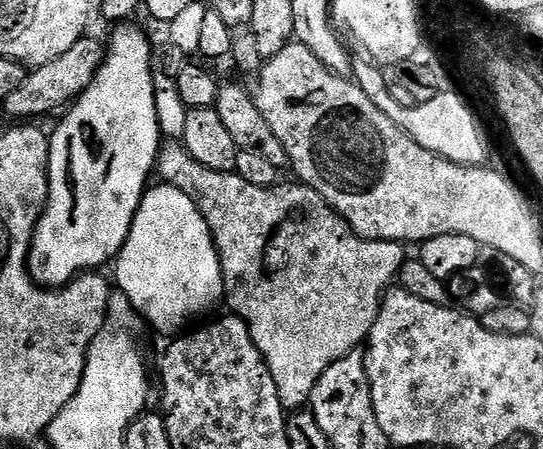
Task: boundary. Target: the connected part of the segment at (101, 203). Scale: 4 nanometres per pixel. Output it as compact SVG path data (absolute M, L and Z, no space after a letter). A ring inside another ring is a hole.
M120 26L116 33L112 36L112 41L107 41L106 44L106 55L104 57L104 64L98 70L98 74L94 78L94 82L90 84L90 86L77 98L76 101L63 113L64 121L61 122L60 125L56 128L56 133L53 131L51 133L49 142L48 142L48 204L44 208L43 214L40 216L40 220L36 223L36 233L32 235L32 247L28 252L28 268L32 273L33 280L36 281L37 284L46 287L46 288L62 288L65 284L68 284L70 281L75 280L77 276L90 272L93 270L103 269L103 264L107 262L115 261L116 257L119 256L120 251L122 250L122 246L126 242L126 238L130 234L130 230L132 229L132 223L134 222L134 218L136 217L136 211L138 210L138 206L142 202L142 198L144 197L146 189L149 187L150 181L148 181L148 175L153 175L154 169L158 164L158 157L160 155L160 150L162 147L162 135L159 128L159 120L158 120L158 110L155 109L155 75L154 69L152 70L152 51L154 51L154 45L151 41L148 40L148 36L144 31L143 27L136 26L136 28L128 28L132 26Z

